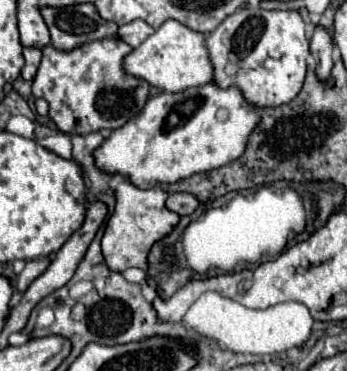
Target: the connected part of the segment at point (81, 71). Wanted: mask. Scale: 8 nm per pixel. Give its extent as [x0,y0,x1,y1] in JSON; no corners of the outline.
[33,39,149,135]

